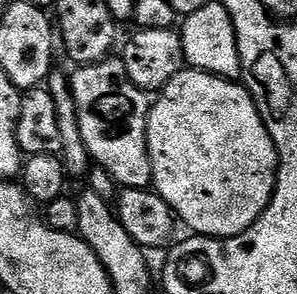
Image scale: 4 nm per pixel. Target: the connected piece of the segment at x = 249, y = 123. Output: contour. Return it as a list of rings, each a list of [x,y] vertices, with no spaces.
[[[183,67],[179,73],[157,94],[158,102],[155,100],[150,107],[150,118],[146,124],[146,142],[148,143],[148,155],[150,156],[150,166],[152,167],[152,188],[159,193],[168,203],[168,207],[173,211],[175,218],[182,221],[190,228],[191,234],[199,237],[235,237],[240,235],[266,210],[270,197],[274,194],[274,184],[278,182],[278,152],[274,146],[272,135],[268,135],[268,127],[264,127],[264,119],[252,99],[252,95],[247,91],[246,86],[238,81],[226,81],[223,77],[217,77],[211,73],[205,73],[199,69]]]

